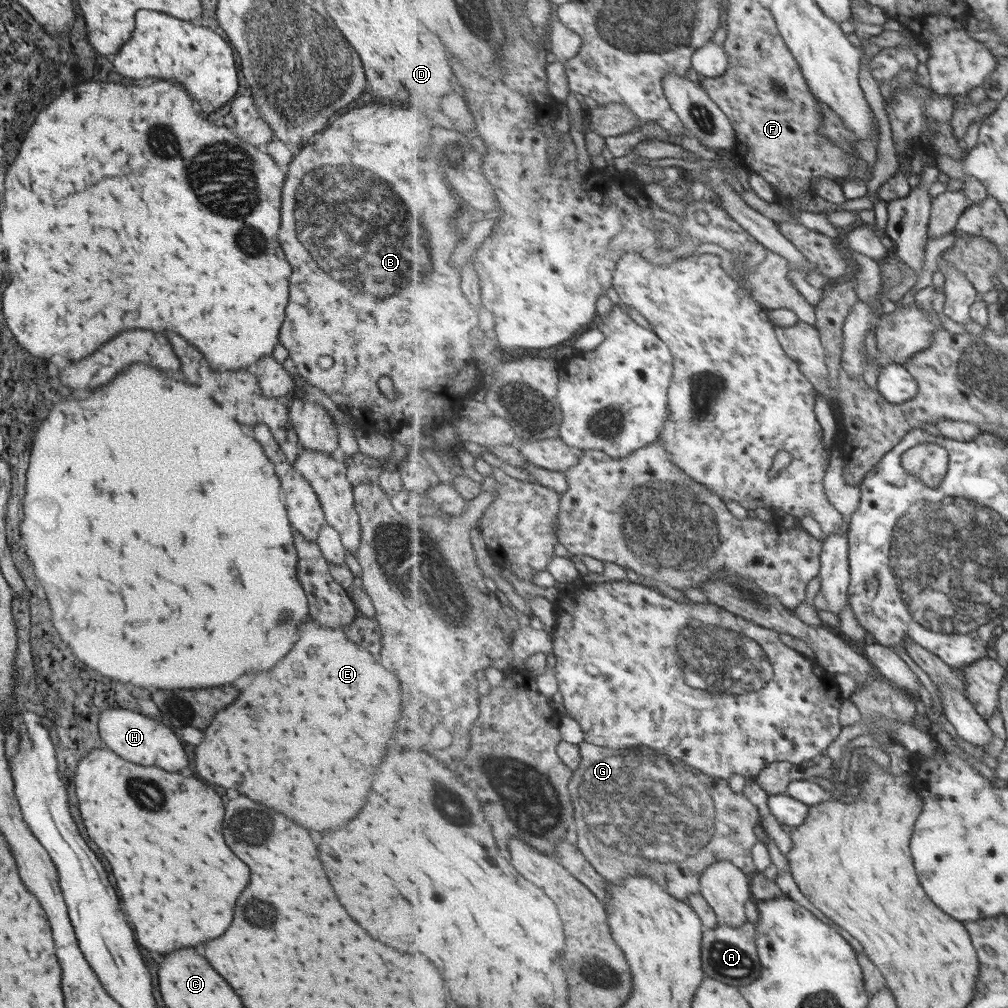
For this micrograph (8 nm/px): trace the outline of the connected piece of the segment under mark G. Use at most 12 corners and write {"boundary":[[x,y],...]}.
{"boundary":[[587,741],[577,846],[606,881],[703,894],[759,872],[762,814],[728,779]]}

